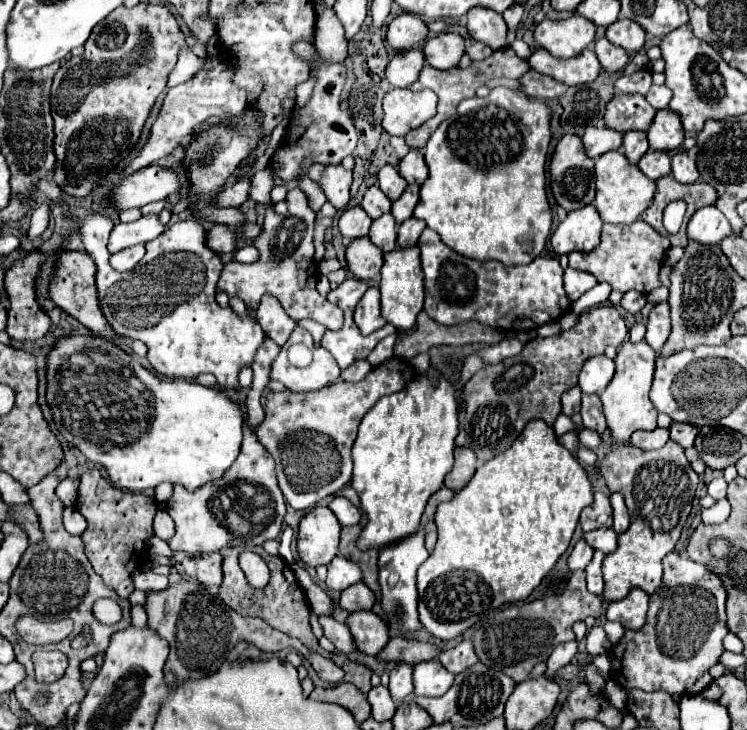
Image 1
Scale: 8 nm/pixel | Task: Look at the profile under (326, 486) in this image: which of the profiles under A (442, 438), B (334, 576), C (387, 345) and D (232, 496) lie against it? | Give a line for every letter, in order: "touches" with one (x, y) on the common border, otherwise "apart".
A: touches (362, 420)
B: apart
C: touches (384, 362)
D: touches (274, 466)

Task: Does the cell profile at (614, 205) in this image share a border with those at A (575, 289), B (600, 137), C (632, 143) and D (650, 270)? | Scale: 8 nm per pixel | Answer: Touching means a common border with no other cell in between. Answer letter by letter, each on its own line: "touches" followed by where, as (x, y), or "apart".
A: apart
B: touches (607, 152)
C: touches (627, 159)
D: touches (622, 224)

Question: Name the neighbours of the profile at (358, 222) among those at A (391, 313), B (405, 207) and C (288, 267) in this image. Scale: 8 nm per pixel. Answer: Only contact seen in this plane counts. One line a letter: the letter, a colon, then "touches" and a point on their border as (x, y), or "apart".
A: apart
B: apart
C: apart

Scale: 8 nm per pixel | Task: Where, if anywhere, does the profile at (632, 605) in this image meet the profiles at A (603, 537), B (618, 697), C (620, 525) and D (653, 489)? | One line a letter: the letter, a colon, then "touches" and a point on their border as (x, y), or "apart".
A: apart
B: apart
C: apart
D: touches (629, 592)

